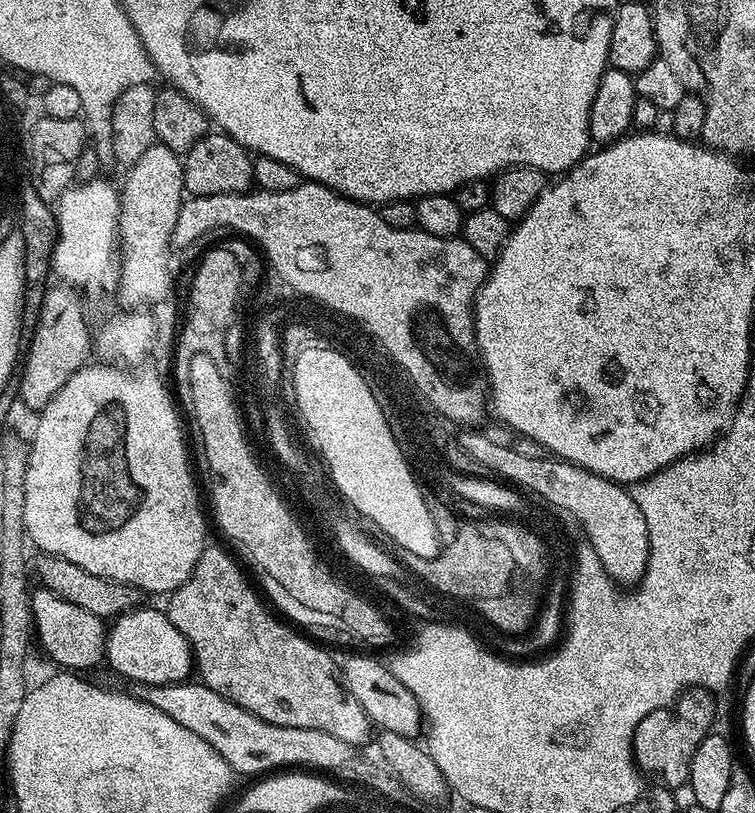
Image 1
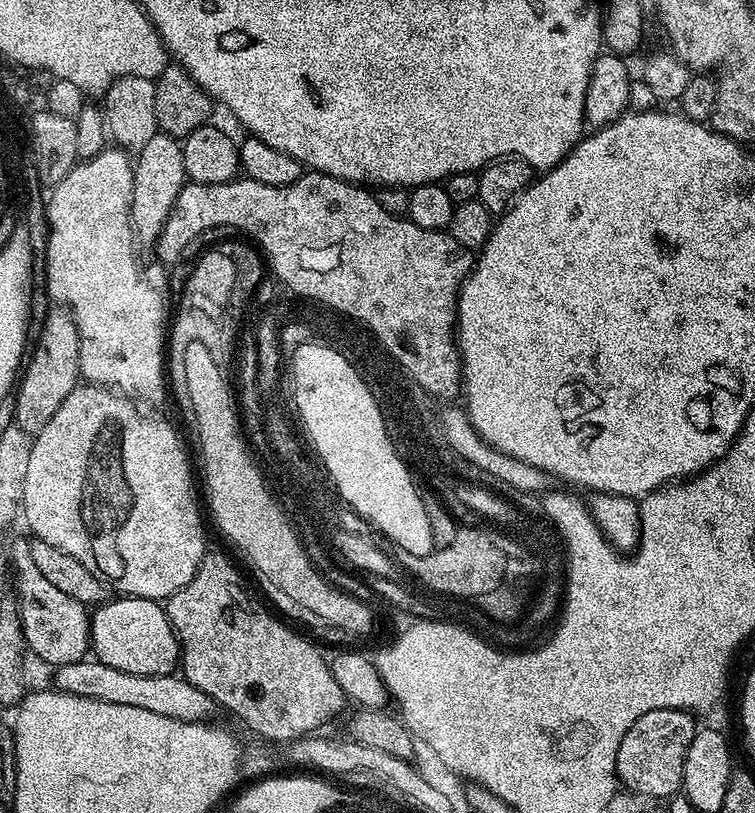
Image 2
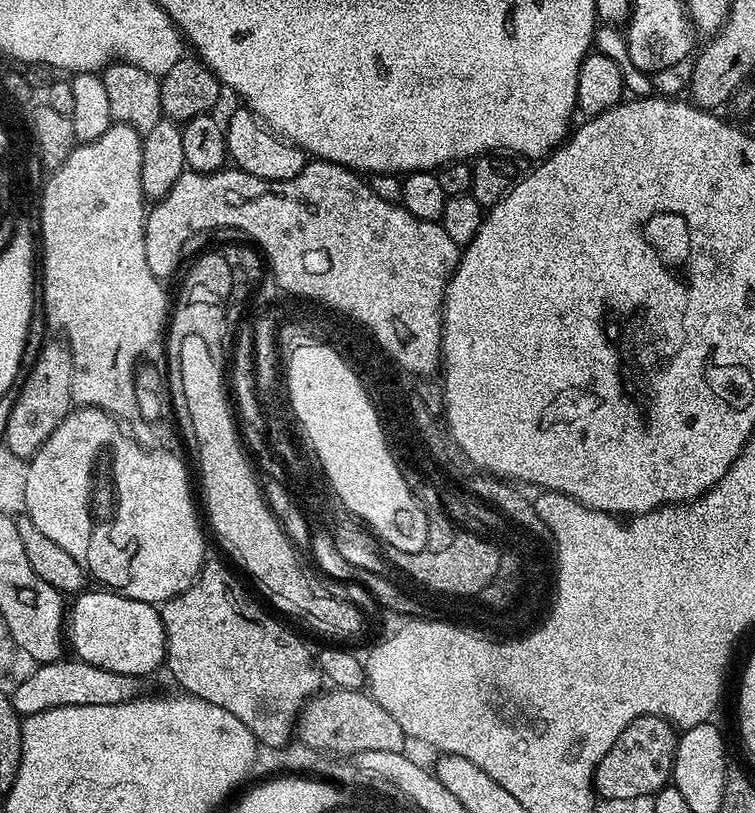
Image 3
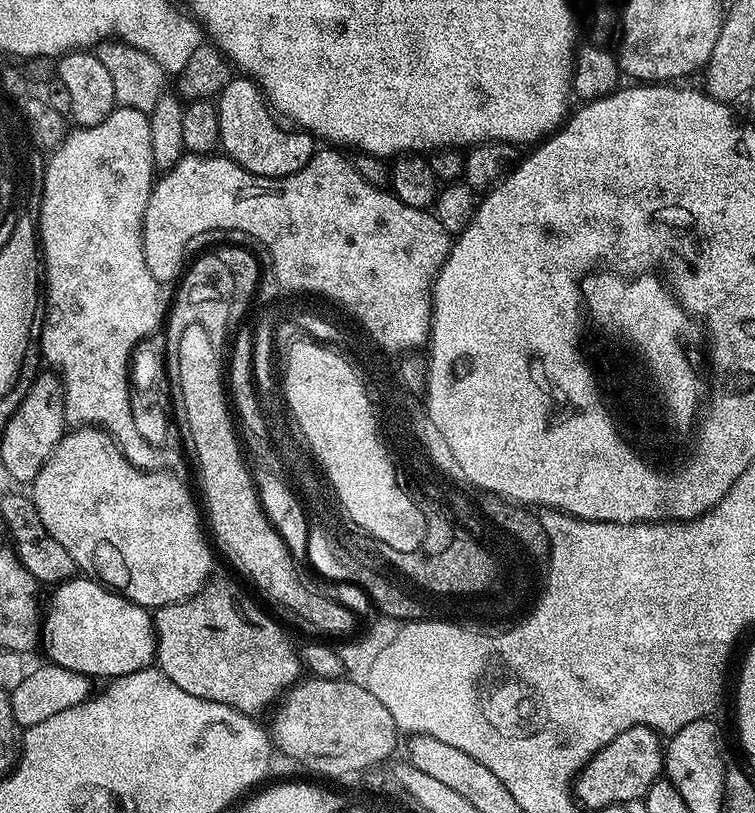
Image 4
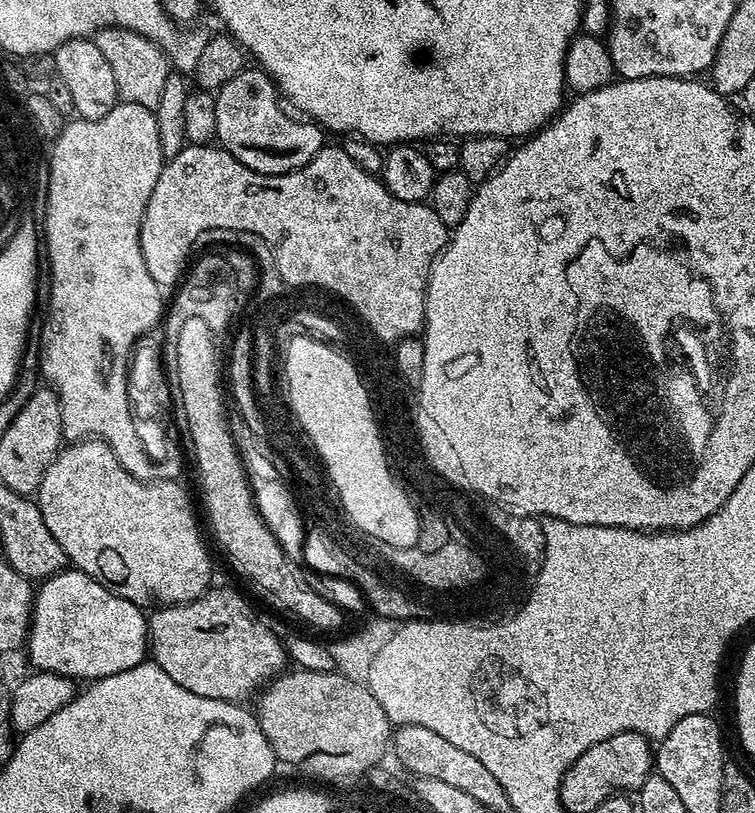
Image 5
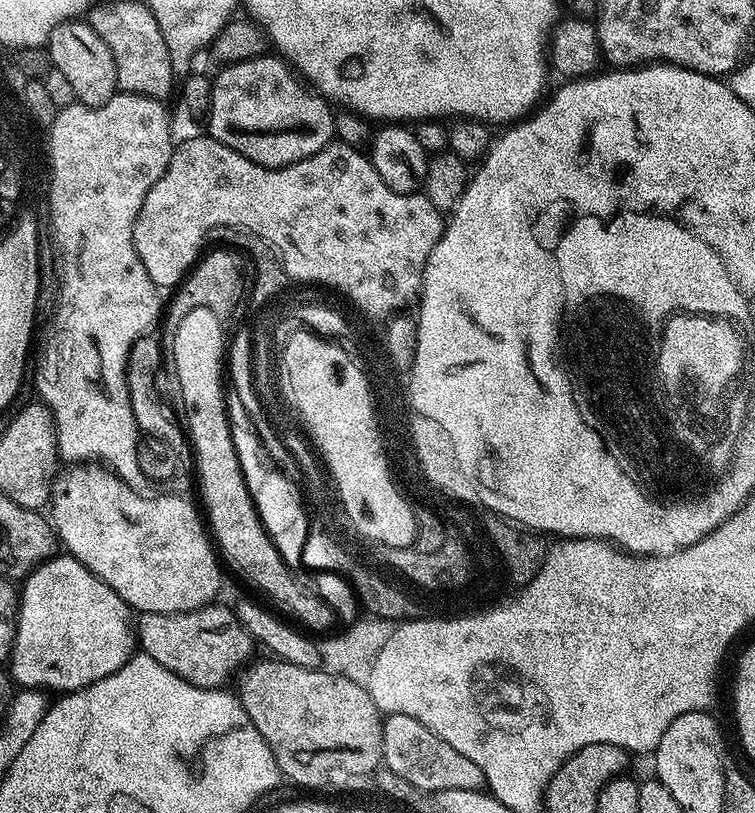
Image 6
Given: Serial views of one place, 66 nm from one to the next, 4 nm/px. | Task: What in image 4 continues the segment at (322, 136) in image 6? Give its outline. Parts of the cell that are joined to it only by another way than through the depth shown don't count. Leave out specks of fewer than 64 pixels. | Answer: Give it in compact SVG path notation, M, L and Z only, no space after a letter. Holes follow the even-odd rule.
M229 79L218 97L220 148L223 155L255 176L282 178L302 170L302 166L306 166L306 162L310 162L312 155L318 151L317 141L303 130L287 132L279 128L276 125L277 117L270 111L264 93L251 79L239 79Z

